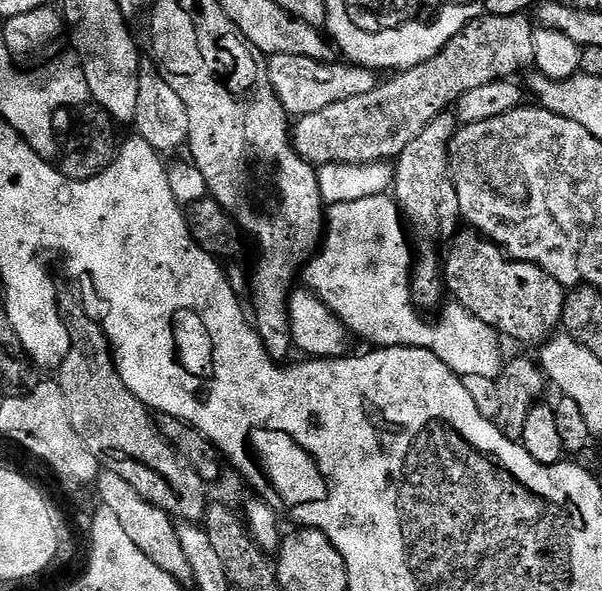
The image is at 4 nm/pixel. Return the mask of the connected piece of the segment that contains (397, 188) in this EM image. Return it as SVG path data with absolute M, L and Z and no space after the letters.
M444 114L433 118L398 158L395 169L395 182L393 185L393 199L399 205L399 211L405 217L406 223L424 240L427 244L435 244L438 240L450 241L460 231L459 208L461 212L461 201L459 191L455 185L455 175L451 173L451 140L454 139L457 131L457 120L454 115Z

